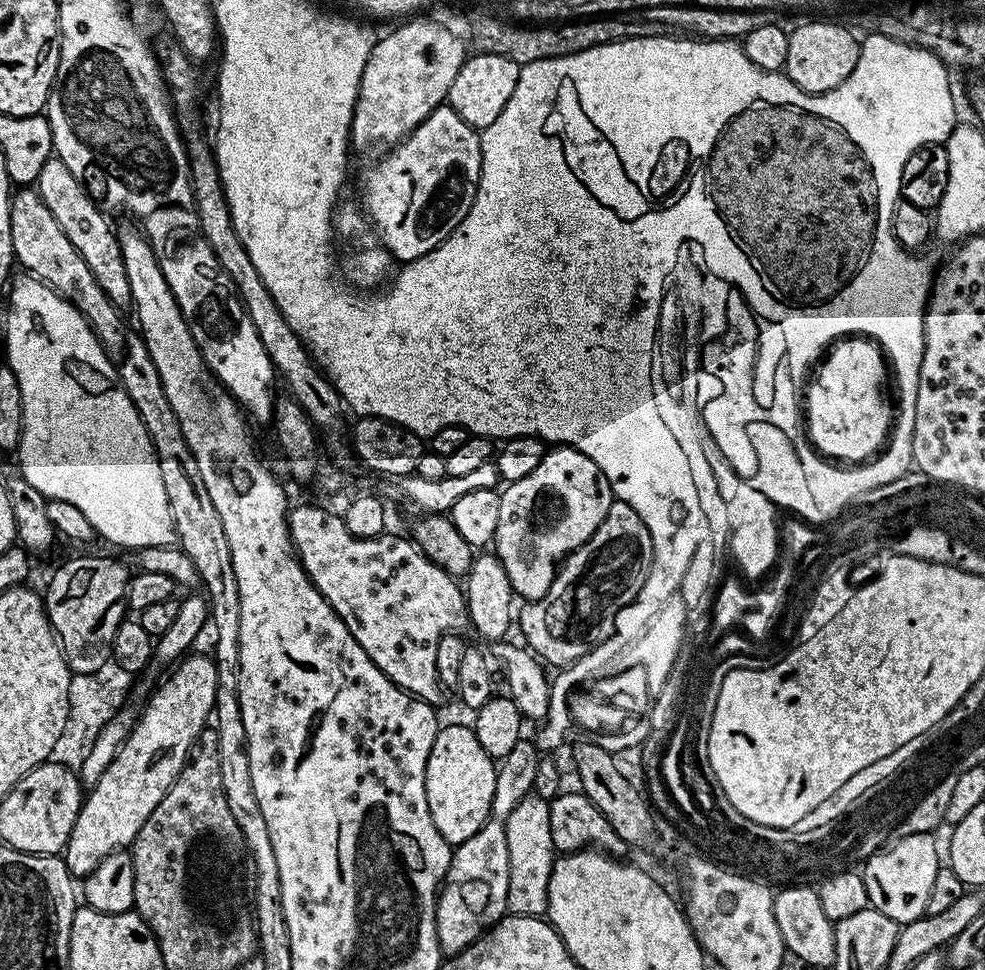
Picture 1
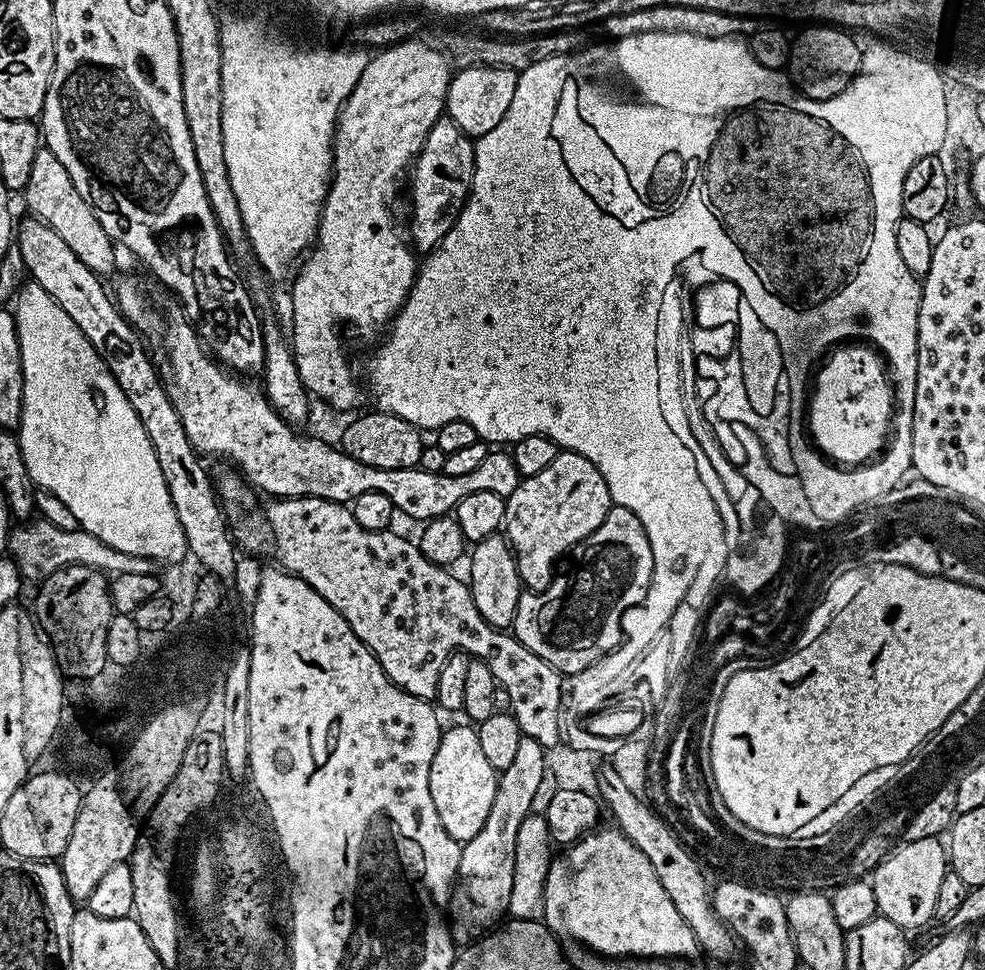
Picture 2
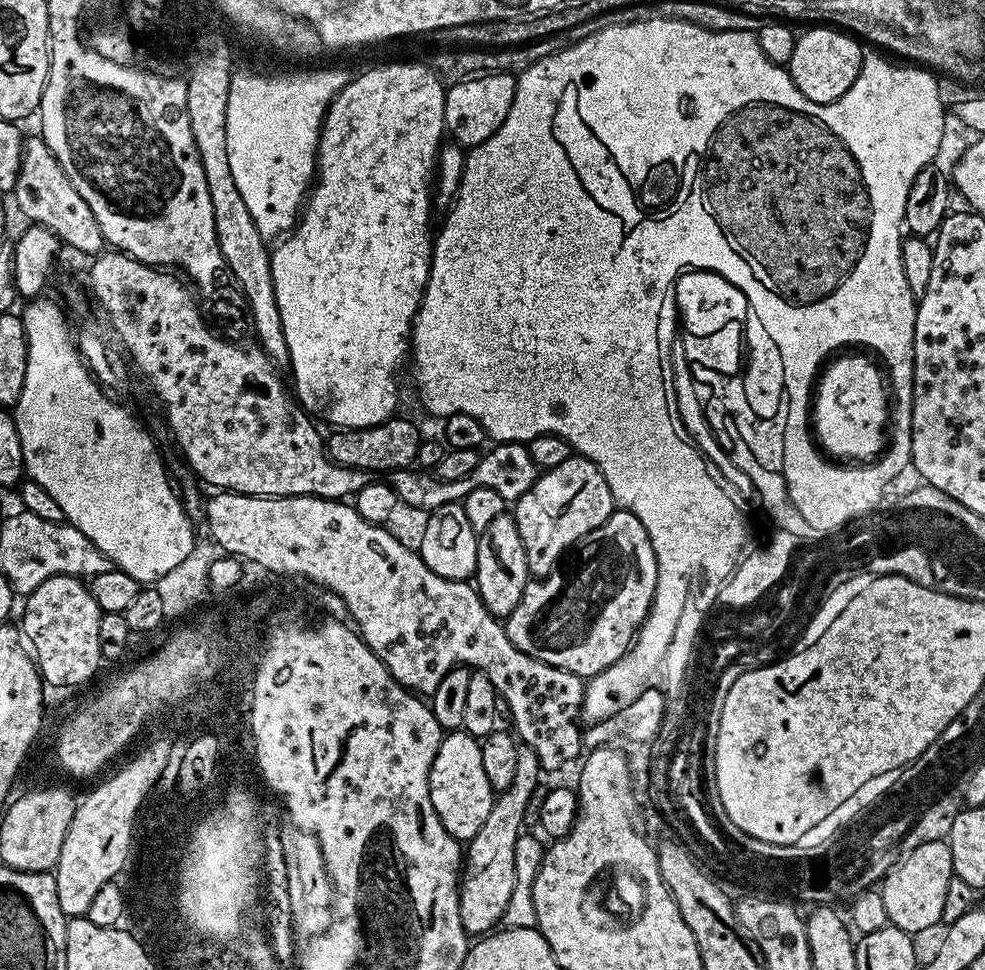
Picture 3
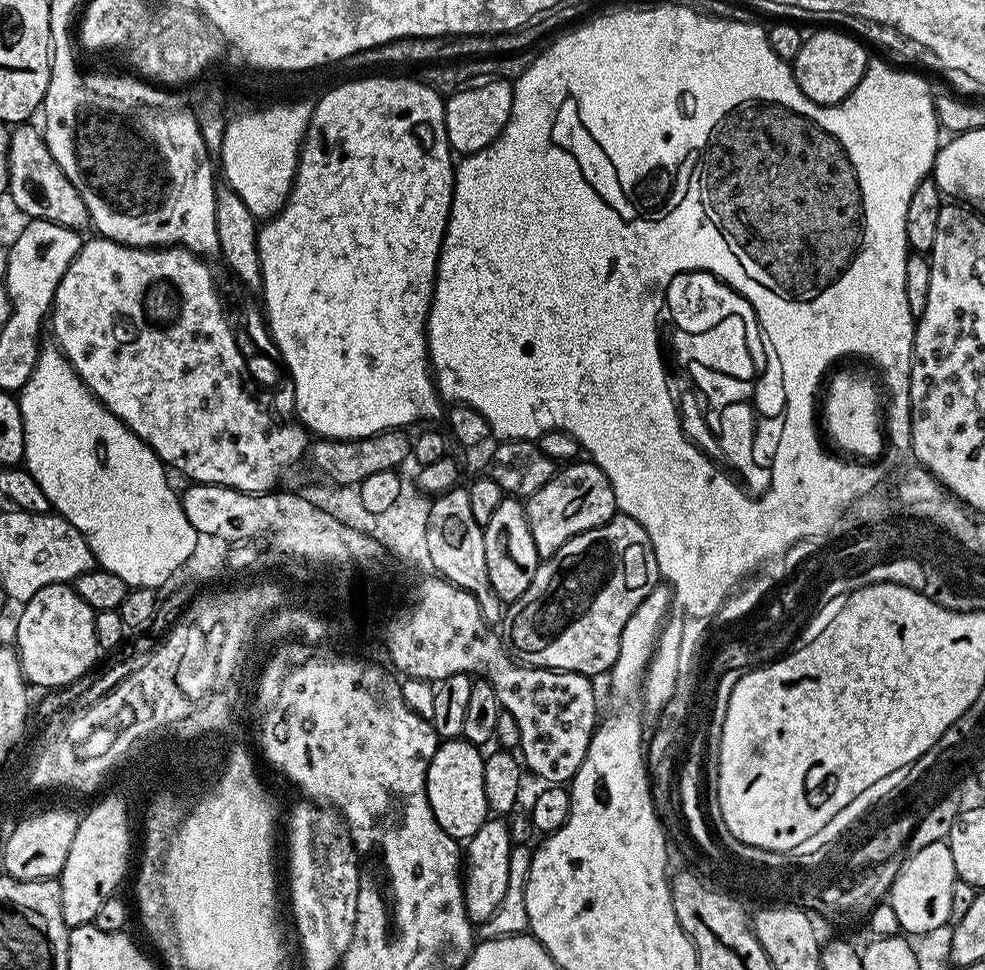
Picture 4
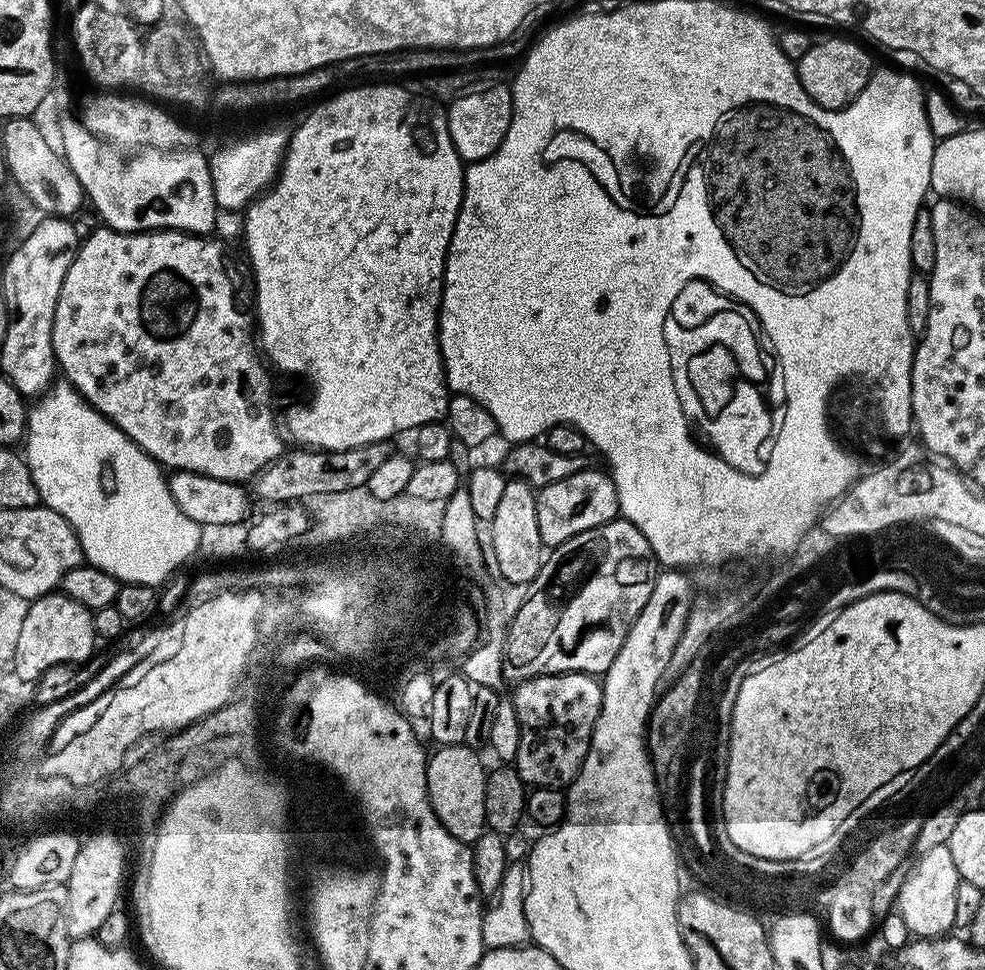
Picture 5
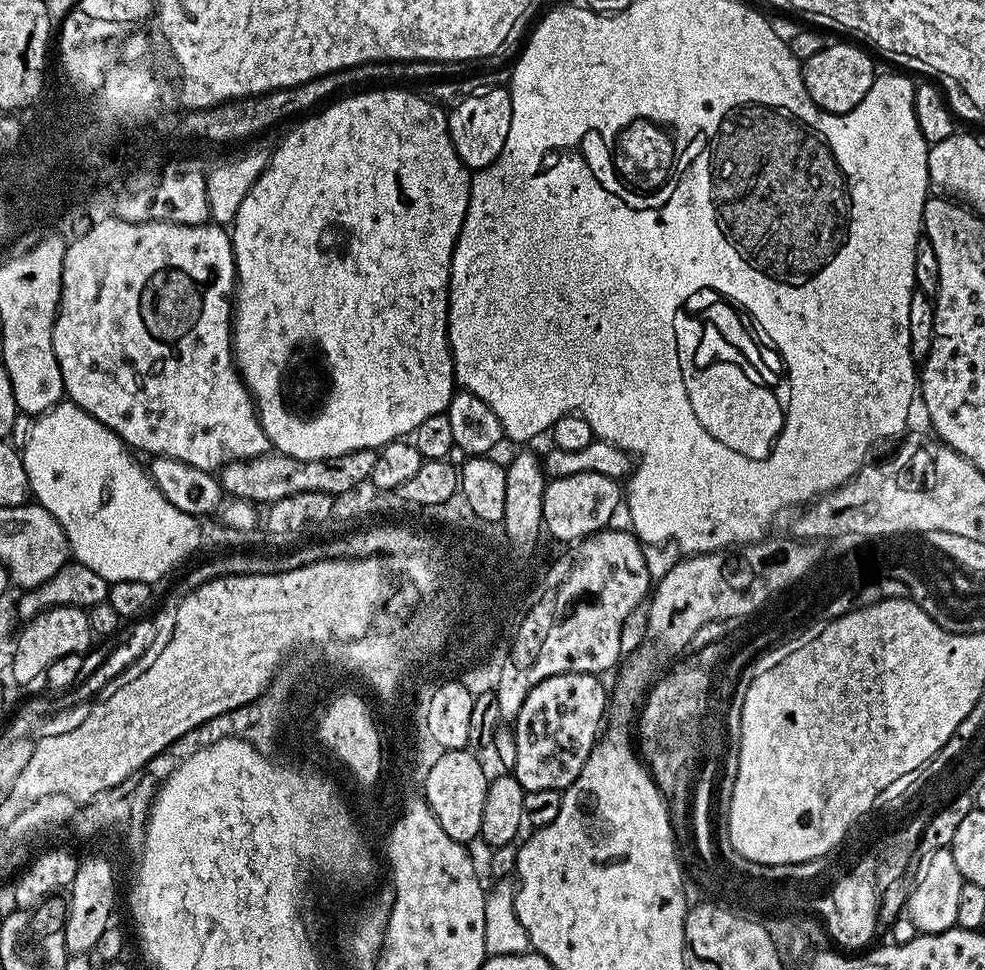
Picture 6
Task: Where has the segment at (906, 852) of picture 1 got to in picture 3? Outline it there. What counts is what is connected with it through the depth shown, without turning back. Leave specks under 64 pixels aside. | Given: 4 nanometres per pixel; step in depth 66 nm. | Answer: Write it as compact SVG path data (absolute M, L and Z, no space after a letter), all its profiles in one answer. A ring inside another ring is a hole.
M945 841L928 842L905 855L895 868L888 871L878 891L886 906L888 923L909 934L924 932L942 921L942 906L946 902L946 886L953 878L952 852Z

